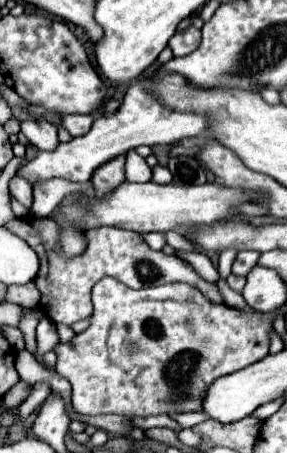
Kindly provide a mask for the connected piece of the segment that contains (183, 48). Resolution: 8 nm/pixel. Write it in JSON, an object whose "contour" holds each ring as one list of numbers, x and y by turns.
{"contour":[[188,28,184,32,178,32,172,40,170,40,170,48,174,52,174,56,186,56,190,52,194,52,200,44,200,30,196,28]]}

